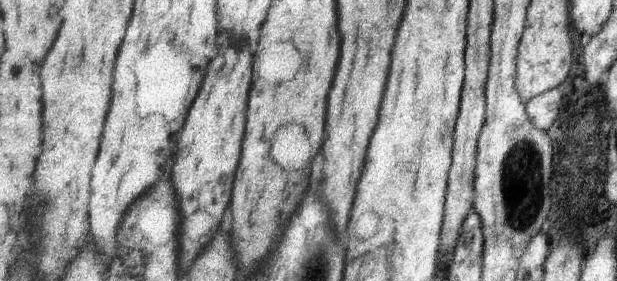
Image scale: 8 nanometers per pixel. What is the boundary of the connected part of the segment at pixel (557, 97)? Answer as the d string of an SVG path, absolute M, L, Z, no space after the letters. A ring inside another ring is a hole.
M557 87L532 98L526 103L526 109L535 126L542 131L548 131L556 118L559 118L561 102L563 102L563 94Z

